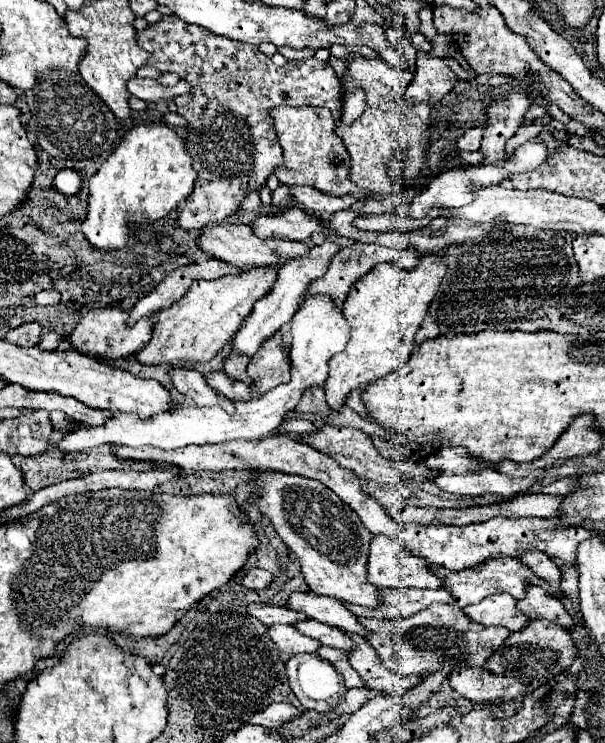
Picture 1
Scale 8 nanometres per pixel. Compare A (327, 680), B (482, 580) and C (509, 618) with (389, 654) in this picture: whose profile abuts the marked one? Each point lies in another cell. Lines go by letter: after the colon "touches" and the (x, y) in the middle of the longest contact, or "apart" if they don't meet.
A: apart
B: touches (456, 605)
C: touches (485, 625)

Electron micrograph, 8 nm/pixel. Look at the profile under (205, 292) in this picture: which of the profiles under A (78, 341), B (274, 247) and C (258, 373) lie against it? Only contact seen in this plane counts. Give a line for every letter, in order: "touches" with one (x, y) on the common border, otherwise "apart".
A: touches (150, 337)
B: touches (262, 267)
C: apart

